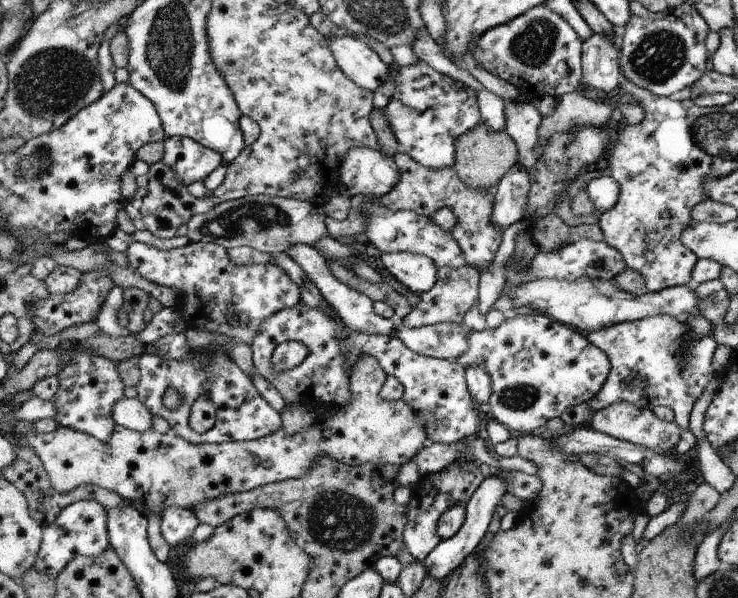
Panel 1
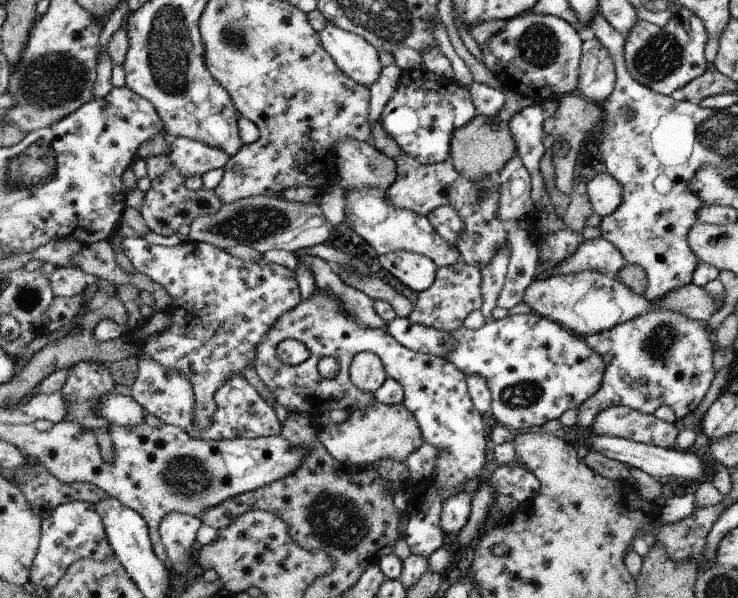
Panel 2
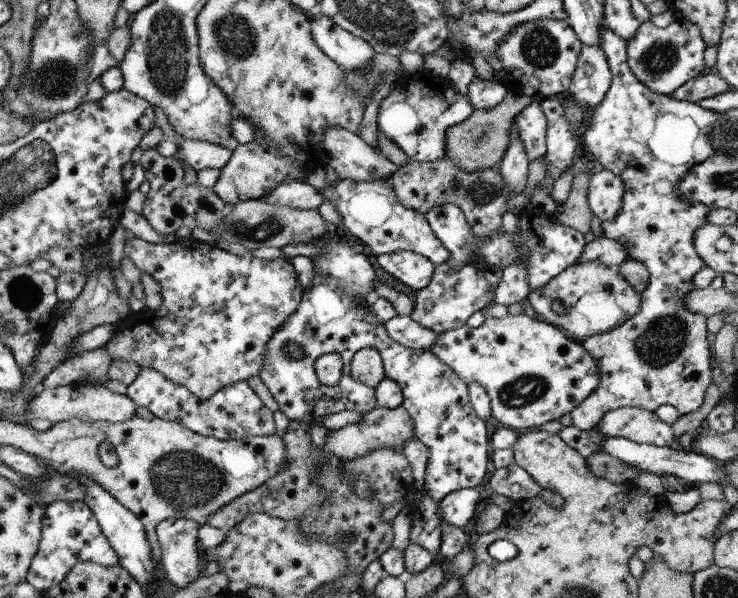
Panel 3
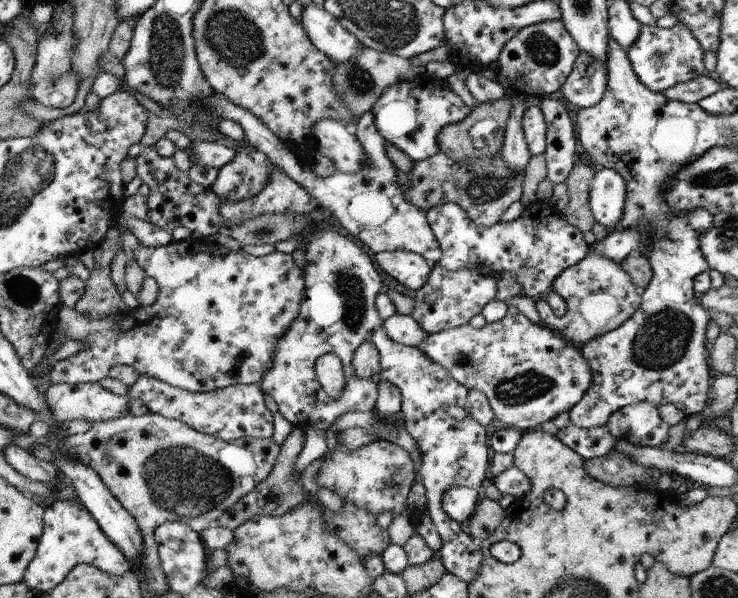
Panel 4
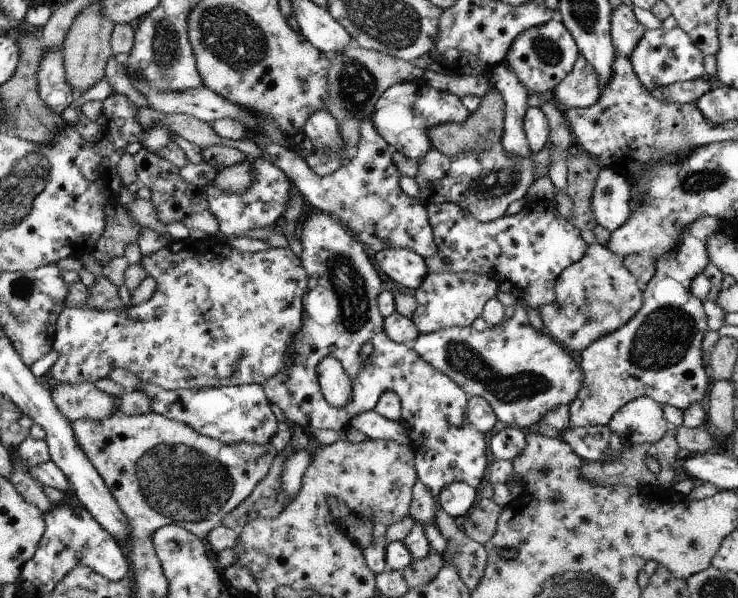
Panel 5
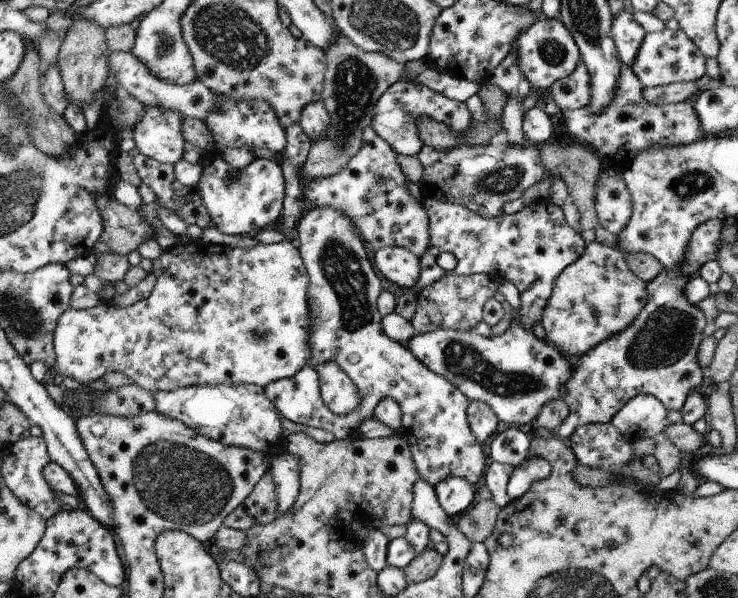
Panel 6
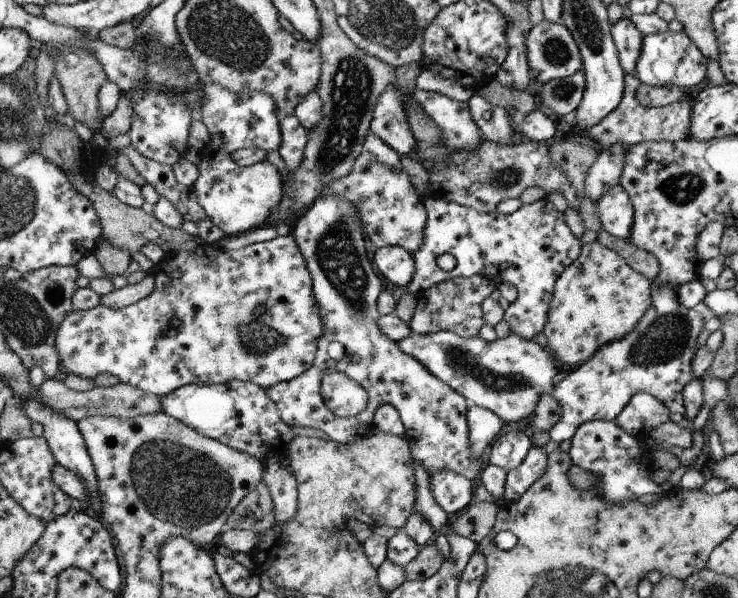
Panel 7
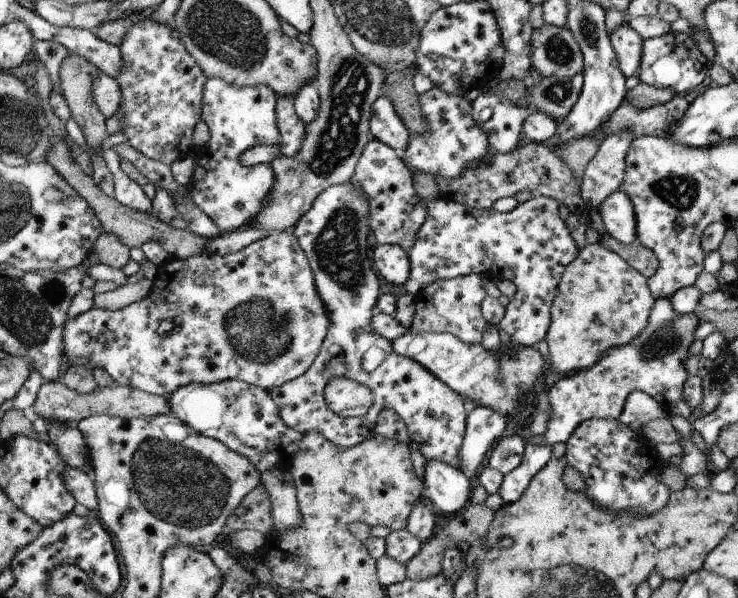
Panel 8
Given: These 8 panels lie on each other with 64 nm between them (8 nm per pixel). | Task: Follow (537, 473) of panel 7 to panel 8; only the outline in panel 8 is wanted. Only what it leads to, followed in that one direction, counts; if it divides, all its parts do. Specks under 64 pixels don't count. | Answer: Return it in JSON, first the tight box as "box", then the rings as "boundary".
{"box":[499,298,699,504],"boundary":[[[658,298],[651,309],[646,328],[630,344],[606,350],[598,364],[584,368],[572,376],[554,377],[547,386],[552,415],[544,433],[545,442],[540,446],[527,445],[521,464],[503,476],[499,494],[500,498],[504,499],[504,504],[514,503],[522,497],[534,476],[552,458],[554,444],[566,443],[572,432],[586,420],[619,419],[624,412],[626,398],[634,390],[652,396],[669,415],[688,420],[692,408],[686,404],[682,388],[689,375],[682,362],[689,358],[688,349],[694,341],[694,332],[699,328],[699,324],[696,313],[676,314],[670,304],[670,298]]]}

